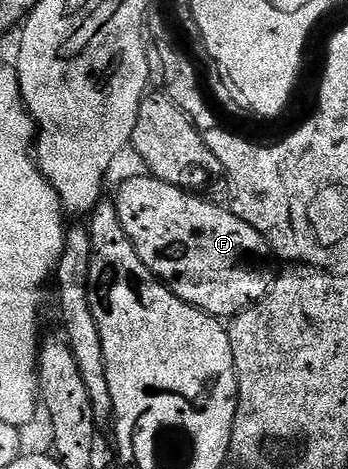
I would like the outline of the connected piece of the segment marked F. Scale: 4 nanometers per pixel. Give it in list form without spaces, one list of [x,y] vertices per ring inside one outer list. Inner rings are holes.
[[[152,175],[144,176],[127,178],[115,196],[119,223],[143,264],[179,299],[218,319],[232,319],[262,301],[275,280],[271,250],[263,235],[243,223],[232,208],[212,205],[196,192],[180,189]]]

